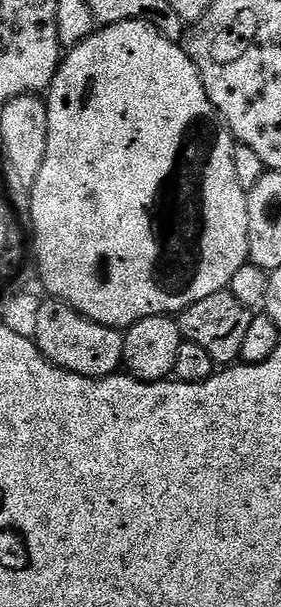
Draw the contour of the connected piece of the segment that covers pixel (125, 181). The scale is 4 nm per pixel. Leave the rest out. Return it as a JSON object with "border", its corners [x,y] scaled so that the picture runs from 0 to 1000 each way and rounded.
{"border":[[[427,35],[413,41],[381,44],[352,43],[335,56],[313,59],[285,74],[246,79],[231,86],[228,96],[206,105],[206,119],[192,122],[192,130],[178,135],[178,147],[160,158],[164,185],[171,186],[171,245],[157,259],[157,272],[142,272],[142,292],[128,292],[128,305],[107,315],[107,344],[100,359],[121,372],[121,420],[135,425],[135,453],[149,458],[149,473],[181,493],[203,493],[210,499],[235,499],[256,509],[270,509],[299,522],[342,529],[374,539],[409,542],[445,542],[477,532],[512,529],[527,522],[559,519],[630,521],[655,509],[698,502],[698,496],[726,496],[726,489],[754,489],[754,483],[783,483],[808,478],[826,463],[826,455],[883,432],[890,412],[883,410],[883,338],[875,323],[883,316],[854,311],[854,298],[840,298],[840,277],[826,272],[826,252],[840,241],[840,231],[815,214],[797,208],[779,188],[747,170],[740,153],[719,138],[712,120],[698,107],[662,92],[658,76],[598,68],[548,44],[527,43],[512,35]]]}

